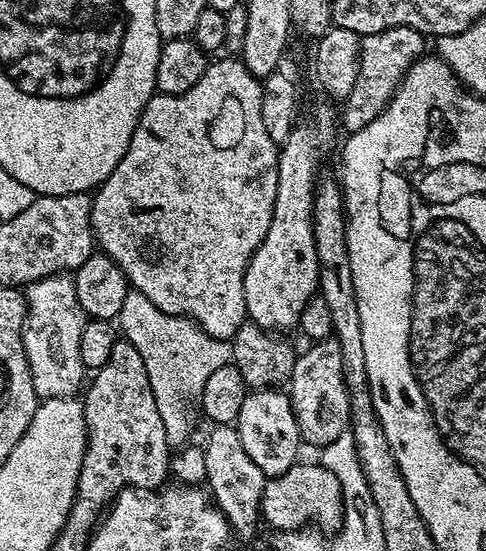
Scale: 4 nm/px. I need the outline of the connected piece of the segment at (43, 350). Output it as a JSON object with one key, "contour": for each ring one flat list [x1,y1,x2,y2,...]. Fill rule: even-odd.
{"contour":[[57,274,36,280,27,285,26,299,28,319,24,322,24,349,37,397,49,400,76,396,86,384,86,369,78,350,86,317,78,306,75,279,68,274]]}

